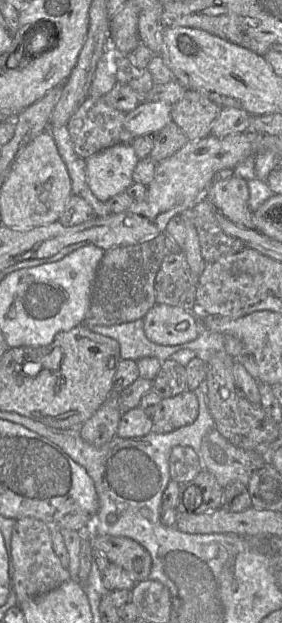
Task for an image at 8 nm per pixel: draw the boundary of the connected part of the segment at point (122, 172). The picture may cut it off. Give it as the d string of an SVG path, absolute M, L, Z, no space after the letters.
M131 143L117 144L102 150L86 159L88 185L93 194L102 202L125 192L133 181L133 172L140 159Z

